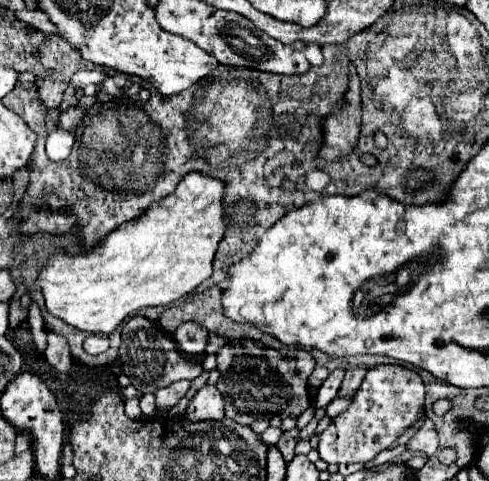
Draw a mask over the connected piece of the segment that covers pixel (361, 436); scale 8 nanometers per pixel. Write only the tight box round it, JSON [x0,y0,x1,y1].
[318,365,424,463]

